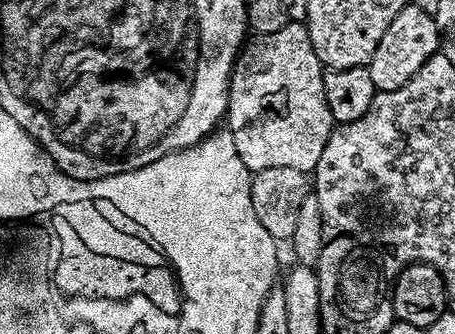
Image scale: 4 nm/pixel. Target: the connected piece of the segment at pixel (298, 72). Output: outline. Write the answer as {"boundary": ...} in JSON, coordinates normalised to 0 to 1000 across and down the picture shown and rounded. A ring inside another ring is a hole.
{"boundary":[[[637,63],[604,99],[556,102],[530,138],[519,186],[510,192],[510,240],[501,249],[499,389],[514,410],[514,446],[532,470],[532,494],[560,518],[576,506],[655,506],[670,518],[692,515],[699,470],[716,446],[734,359],[712,275],[714,204],[703,186],[690,135],[681,135],[681,99],[659,63]]]}

